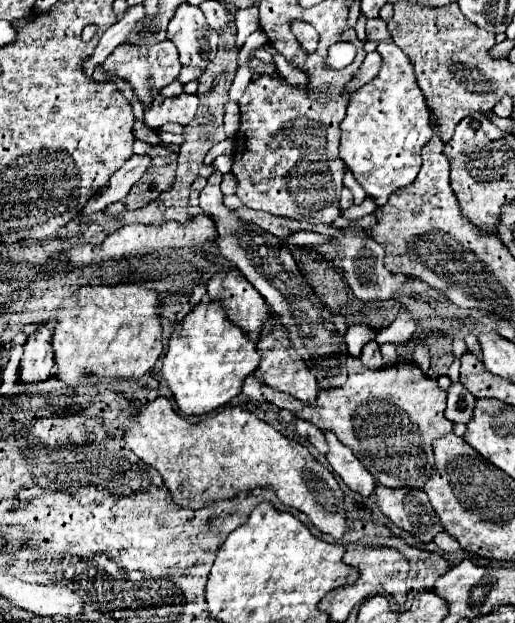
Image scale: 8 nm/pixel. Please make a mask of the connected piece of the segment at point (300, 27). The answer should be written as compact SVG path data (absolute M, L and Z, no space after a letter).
M293 22L293 34L295 38L301 42L301 46L307 50L307 52L315 52L317 48L317 42L319 42L319 34L317 30L313 30L309 24L305 22Z

